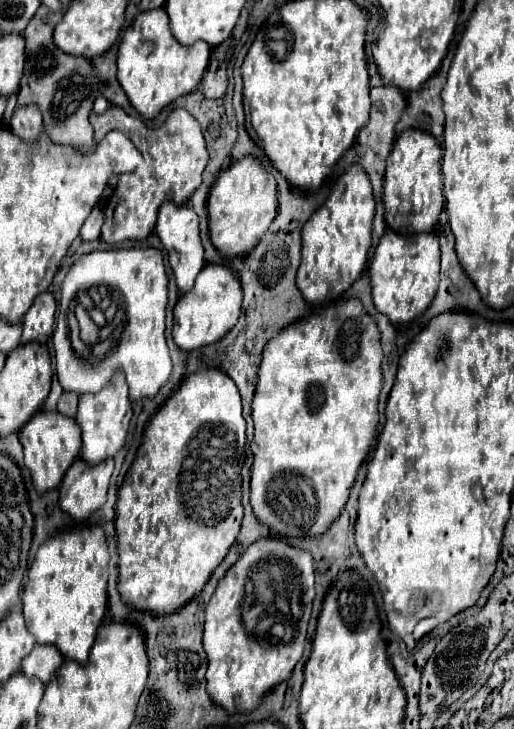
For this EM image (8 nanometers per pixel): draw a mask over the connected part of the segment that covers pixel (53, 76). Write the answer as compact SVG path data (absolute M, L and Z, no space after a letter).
M40 5L40 9L36 11L34 19L30 21L24 33L26 65L24 65L22 85L18 91L18 107L36 105L44 117L44 133L54 143L70 145L74 149L94 147L94 135L92 135L92 125L88 121L88 115L92 111L94 99L100 95L98 79L94 75L92 63L86 57L70 57L54 45L52 29L64 13L66 13L66 7L54 13L48 7Z

